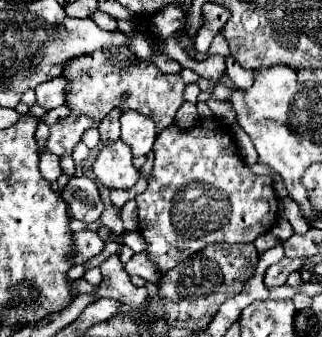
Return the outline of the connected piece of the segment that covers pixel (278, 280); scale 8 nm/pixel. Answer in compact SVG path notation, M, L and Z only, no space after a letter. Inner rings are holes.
M283 257L279 263L271 265L265 273L265 285L267 287L277 287L277 285L285 285L287 275L297 271L303 265L303 259L287 259Z

